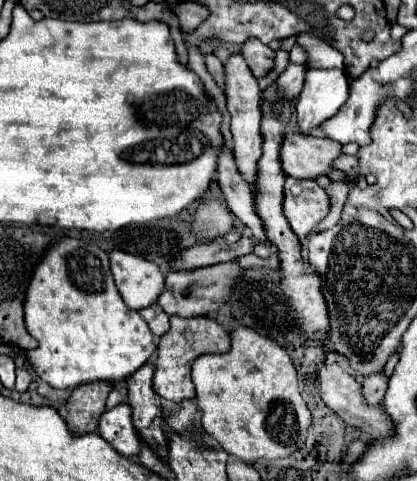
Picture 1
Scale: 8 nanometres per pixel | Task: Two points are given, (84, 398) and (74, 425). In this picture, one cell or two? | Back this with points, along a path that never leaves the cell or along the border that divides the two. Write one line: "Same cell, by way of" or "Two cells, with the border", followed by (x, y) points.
Same cell, by way of (73, 415)

